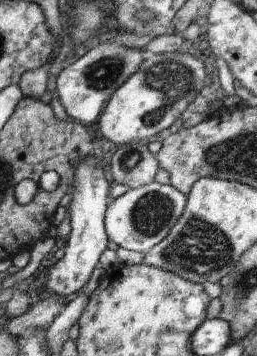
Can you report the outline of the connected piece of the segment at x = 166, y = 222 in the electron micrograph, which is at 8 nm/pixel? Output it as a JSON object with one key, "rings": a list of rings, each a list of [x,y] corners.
{"rings":[[[152,182],[130,189],[107,205],[103,226],[107,241],[130,252],[146,253],[152,249],[174,226],[184,209],[186,195],[169,184]]]}

